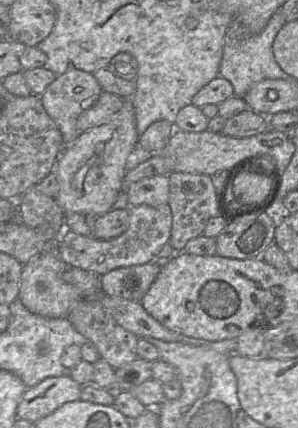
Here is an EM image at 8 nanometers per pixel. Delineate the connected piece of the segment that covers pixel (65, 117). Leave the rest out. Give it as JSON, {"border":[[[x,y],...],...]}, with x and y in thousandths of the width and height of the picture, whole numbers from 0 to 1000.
{"border":[[[232,159],[188,185],[131,224],[158,266],[178,278],[205,308],[211,348],[245,334],[265,318],[258,278],[279,257],[305,250],[339,220],[342,206],[309,171],[252,159]]]}

